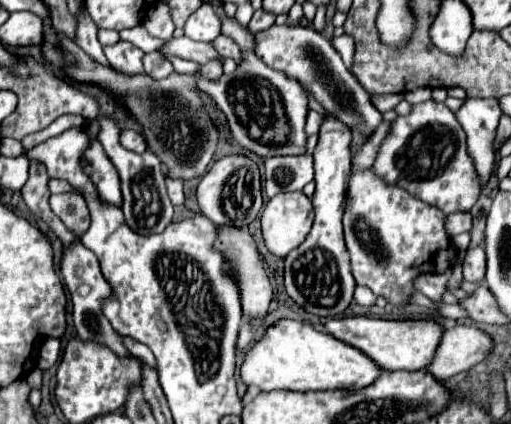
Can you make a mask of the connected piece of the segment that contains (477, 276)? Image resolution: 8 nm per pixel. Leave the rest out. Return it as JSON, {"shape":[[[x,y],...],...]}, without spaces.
{"shape":[[[480,246],[478,248],[470,248],[466,252],[466,260],[464,260],[464,280],[480,282],[480,280],[484,280],[484,272],[486,272],[484,250]]]}

